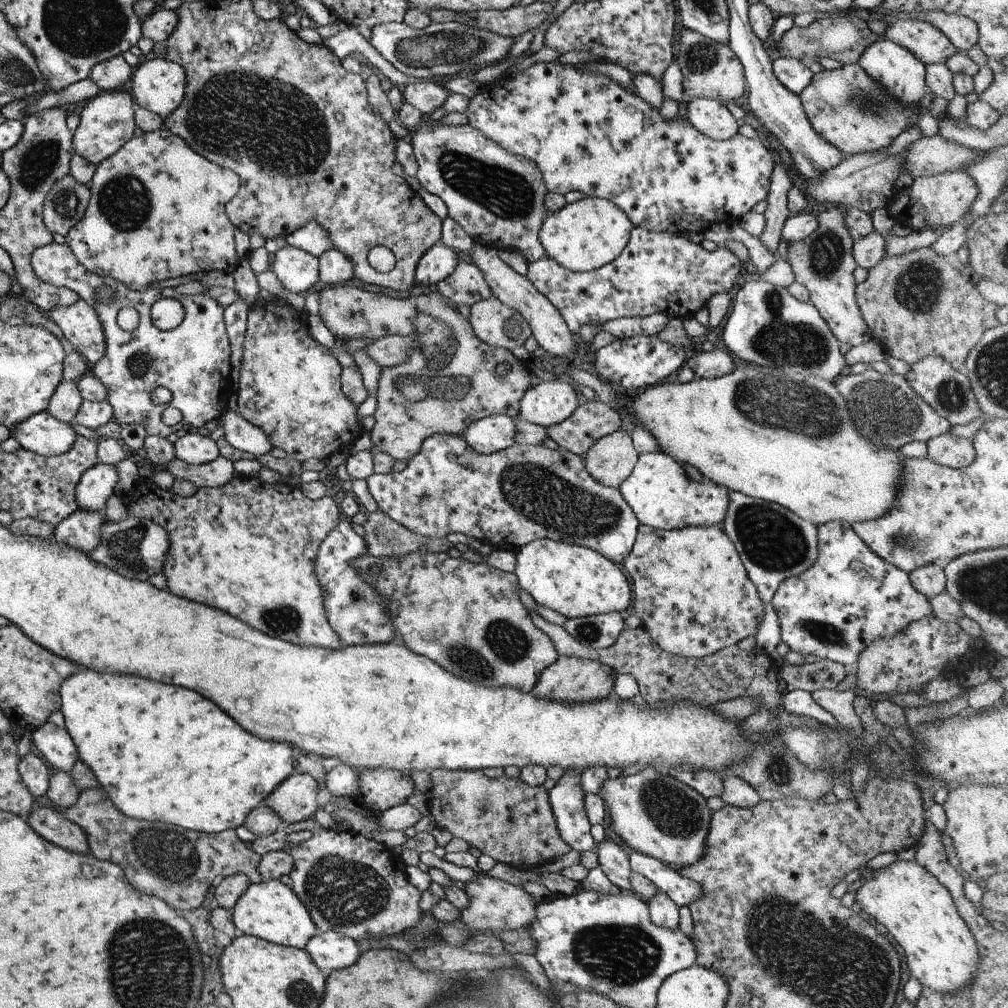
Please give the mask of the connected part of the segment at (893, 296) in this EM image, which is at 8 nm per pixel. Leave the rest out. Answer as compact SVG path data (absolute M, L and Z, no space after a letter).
M931 247L919 248L900 256L884 256L875 266L872 266L867 270L867 277L863 282L857 284L854 288L855 302L859 309L859 314L869 330L871 338L880 343L882 347L888 352L889 357L893 357L897 360L905 362L905 364L913 364L917 360L921 360L923 356L937 355L945 362L951 364L951 368L962 369L968 352L979 342L981 335L990 328L997 326L997 319L995 318L994 312L996 305L994 303L985 301L974 286L974 278L967 278L961 275L958 271L958 267L954 265L952 260L943 258L939 254L935 254Z

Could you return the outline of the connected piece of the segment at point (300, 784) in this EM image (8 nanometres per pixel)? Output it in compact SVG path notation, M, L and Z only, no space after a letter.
M291 774L273 788L262 803L282 820L283 824L299 823L312 818L319 807L315 801L317 782L309 775Z

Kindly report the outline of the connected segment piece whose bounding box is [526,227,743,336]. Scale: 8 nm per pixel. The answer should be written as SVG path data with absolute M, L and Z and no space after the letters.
M633 227L625 248L609 264L599 268L571 272L559 266L547 256L526 264L526 278L539 290L539 293L550 302L559 316L563 318L569 332L577 336L581 326L587 324L605 324L616 318L633 318L649 316L655 312L662 312L668 318L693 317L699 308L706 306L713 294L729 291L743 266L739 259L729 252L729 248L719 246L715 250L707 251L701 245L695 244L687 236L669 234L669 232L649 232L645 228Z

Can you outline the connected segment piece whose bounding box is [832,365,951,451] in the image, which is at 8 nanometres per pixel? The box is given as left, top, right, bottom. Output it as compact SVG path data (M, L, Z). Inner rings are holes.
M867 365L861 373L849 374L835 378L833 386L843 398L845 408L851 416L855 430L865 438L875 438L877 446L893 448L913 441L926 442L930 438L949 432L951 425L941 418L916 392L913 392L907 381L895 373L880 374Z

